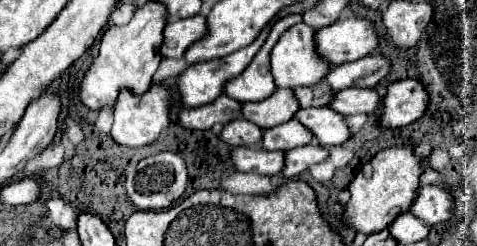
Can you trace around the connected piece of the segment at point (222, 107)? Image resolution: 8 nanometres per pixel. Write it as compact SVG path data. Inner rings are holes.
M223 95L213 103L201 107L185 107L179 113L179 121L187 129L213 129L215 125L227 125L241 117L241 103Z

